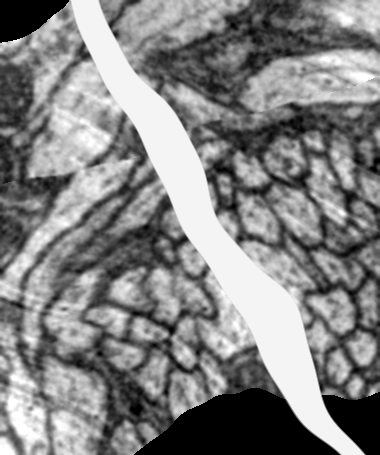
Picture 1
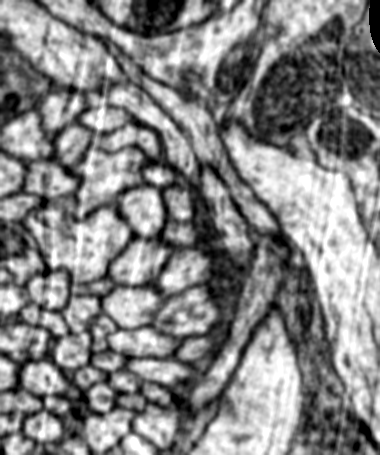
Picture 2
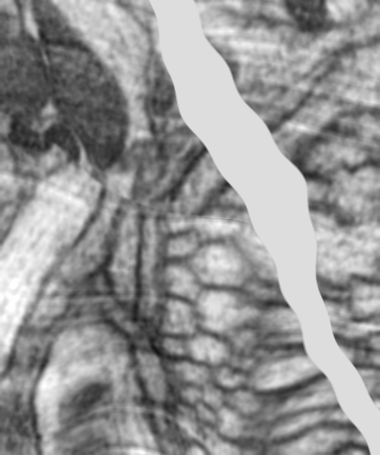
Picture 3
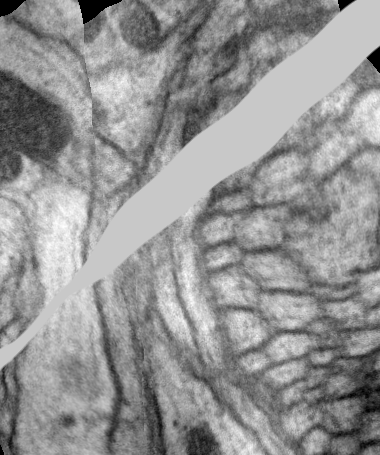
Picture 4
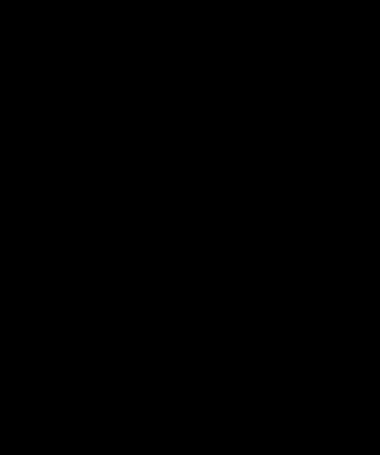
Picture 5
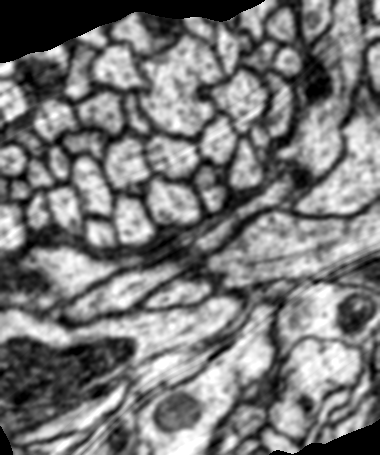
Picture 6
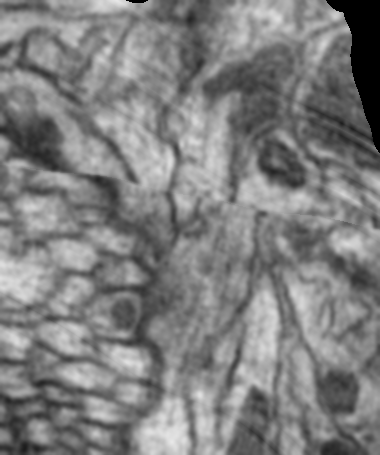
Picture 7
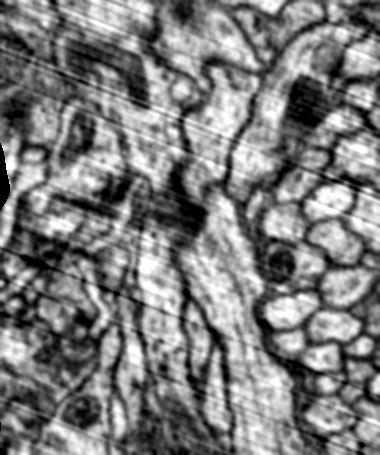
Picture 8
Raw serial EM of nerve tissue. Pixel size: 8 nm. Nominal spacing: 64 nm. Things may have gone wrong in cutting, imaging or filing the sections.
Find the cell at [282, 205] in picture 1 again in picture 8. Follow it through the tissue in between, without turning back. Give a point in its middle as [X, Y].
[341, 288]

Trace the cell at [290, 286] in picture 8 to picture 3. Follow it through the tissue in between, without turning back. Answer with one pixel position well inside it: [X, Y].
[178, 280]

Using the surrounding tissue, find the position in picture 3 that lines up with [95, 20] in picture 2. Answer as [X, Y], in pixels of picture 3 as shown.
[363, 21]

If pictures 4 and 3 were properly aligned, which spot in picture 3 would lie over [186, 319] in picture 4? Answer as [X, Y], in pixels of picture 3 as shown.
[137, 288]

